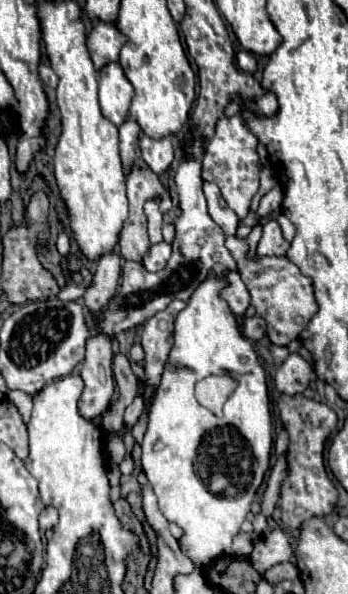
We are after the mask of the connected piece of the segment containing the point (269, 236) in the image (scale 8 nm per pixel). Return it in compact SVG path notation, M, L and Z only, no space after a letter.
M269 221L263 225L263 237L257 245L257 255L285 255L289 251L289 243L283 239L279 223Z

